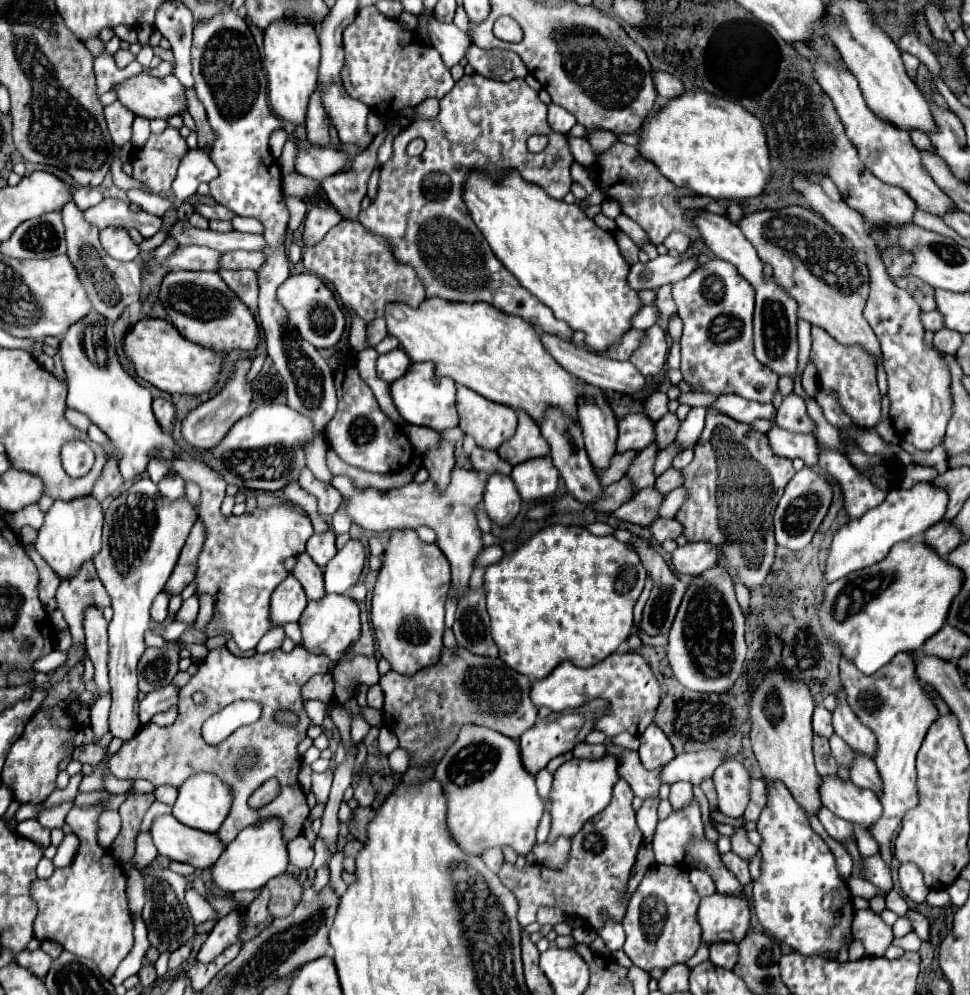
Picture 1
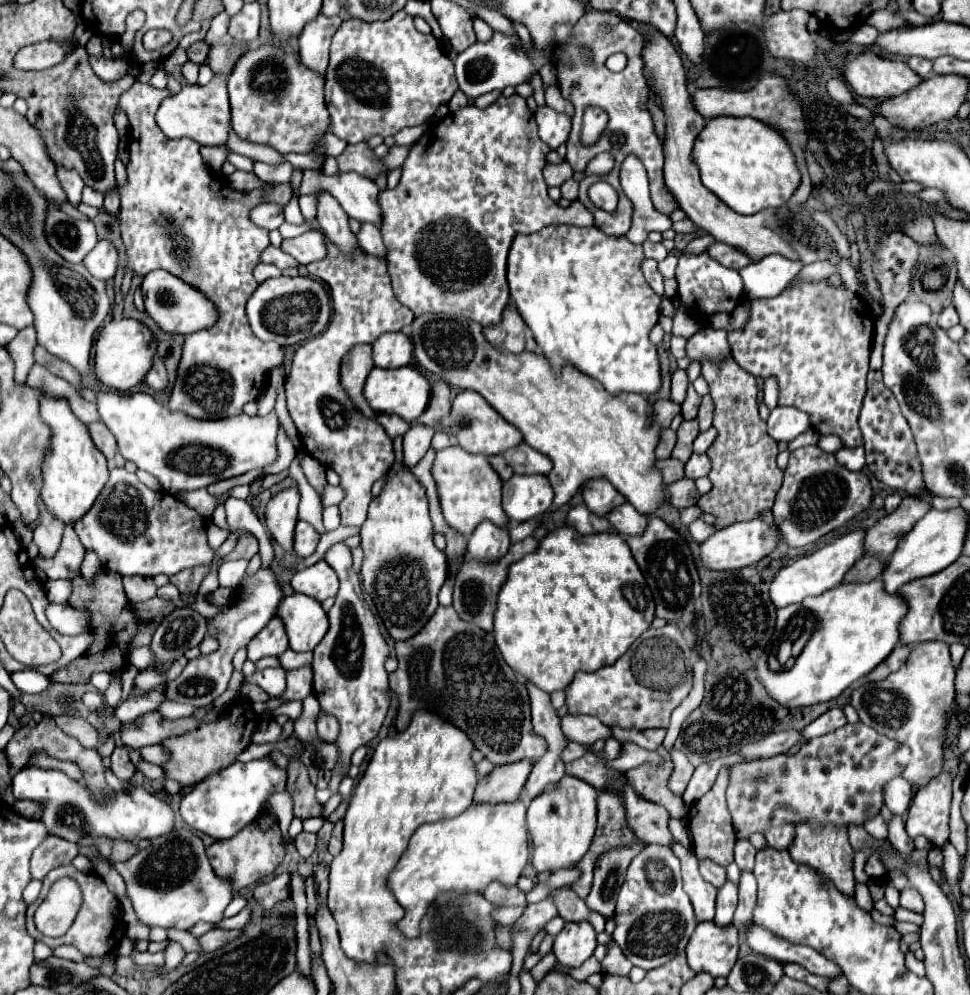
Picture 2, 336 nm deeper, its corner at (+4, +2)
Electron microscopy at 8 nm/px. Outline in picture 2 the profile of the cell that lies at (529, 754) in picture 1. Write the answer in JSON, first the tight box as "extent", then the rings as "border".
{"extent":[474,761,530,803],"border":[[[516,761],[496,767],[490,775],[480,779],[474,803],[510,803],[516,801],[524,789],[524,783],[530,775],[530,761]]]}

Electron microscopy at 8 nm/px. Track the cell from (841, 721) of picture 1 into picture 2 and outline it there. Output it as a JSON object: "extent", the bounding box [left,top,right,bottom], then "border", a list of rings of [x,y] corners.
{"extent":[886,777,912,815],"border":[[[896,777],[886,785],[886,807],[894,815],[904,815],[912,801],[912,785],[904,777]]]}

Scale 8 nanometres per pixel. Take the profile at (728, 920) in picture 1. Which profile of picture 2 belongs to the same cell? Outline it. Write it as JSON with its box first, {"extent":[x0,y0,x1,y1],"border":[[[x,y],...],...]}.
{"extent":[686,921,738,977],"border":[[[702,921],[696,925],[696,931],[692,933],[688,945],[686,945],[686,957],[688,965],[694,973],[710,973],[712,977],[726,977],[732,971],[732,965],[738,957],[738,929],[734,925],[720,927],[714,921]]]}

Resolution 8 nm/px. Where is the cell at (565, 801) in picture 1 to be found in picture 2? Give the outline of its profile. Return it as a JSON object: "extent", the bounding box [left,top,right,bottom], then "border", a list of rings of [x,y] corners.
{"extent":[528,775,596,873],"border":[[[564,775],[558,781],[558,789],[546,789],[540,797],[532,799],[528,805],[528,833],[534,843],[532,863],[538,873],[572,869],[590,849],[596,831],[596,789],[592,785]]]}

